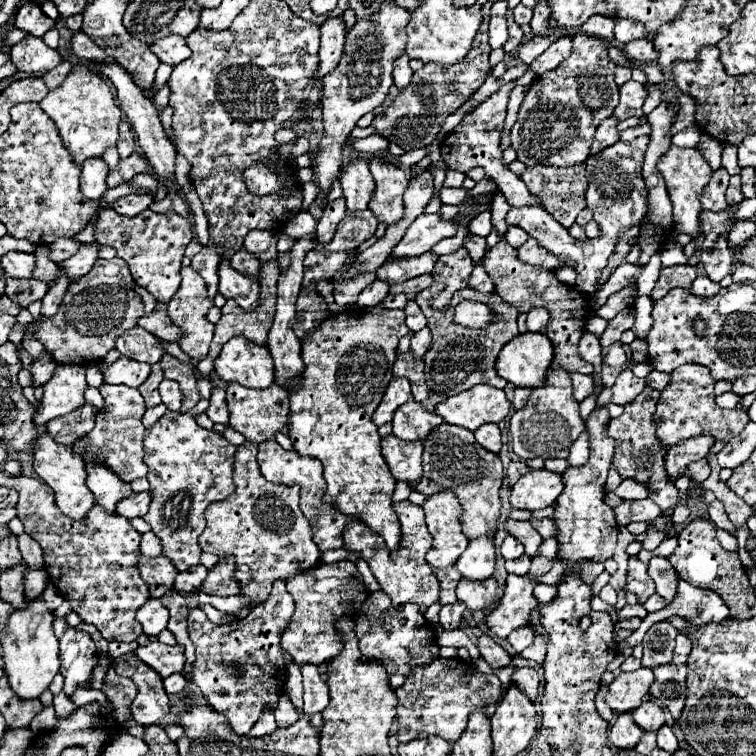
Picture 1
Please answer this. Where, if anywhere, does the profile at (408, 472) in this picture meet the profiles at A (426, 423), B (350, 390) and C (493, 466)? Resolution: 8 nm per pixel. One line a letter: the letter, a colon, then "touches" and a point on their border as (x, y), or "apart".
A: touches (405, 440)
B: touches (385, 460)
C: touches (421, 464)

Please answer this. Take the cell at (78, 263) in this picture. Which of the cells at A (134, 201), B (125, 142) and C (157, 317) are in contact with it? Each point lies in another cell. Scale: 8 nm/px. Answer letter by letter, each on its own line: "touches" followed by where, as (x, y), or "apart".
A: apart
B: apart
C: apart

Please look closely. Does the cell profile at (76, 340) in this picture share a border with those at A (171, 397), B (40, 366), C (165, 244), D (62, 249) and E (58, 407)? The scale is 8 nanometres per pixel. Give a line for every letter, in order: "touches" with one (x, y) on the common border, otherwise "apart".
A: apart
B: touches (52, 356)
C: touches (128, 267)
D: apart
E: touches (72, 363)

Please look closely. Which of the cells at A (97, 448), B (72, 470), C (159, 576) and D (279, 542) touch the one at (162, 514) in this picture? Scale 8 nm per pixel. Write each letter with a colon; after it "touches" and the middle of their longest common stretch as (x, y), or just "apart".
A: touches (144, 453)
B: apart
C: touches (170, 562)
D: touches (218, 500)

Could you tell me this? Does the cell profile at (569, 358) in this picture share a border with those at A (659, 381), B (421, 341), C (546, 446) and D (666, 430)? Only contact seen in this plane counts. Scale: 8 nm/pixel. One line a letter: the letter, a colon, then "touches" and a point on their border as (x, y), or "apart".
A: apart
B: apart
C: touches (560, 369)
D: apart

